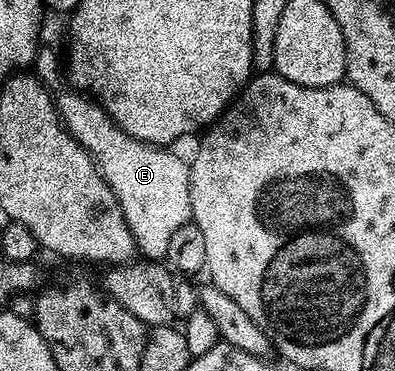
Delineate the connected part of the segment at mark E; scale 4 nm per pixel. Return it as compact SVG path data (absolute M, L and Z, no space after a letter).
M38 48L31 69L37 80L44 83L52 94L65 130L89 152L103 179L111 187L123 215L129 221L129 230L138 250L166 249L175 236L175 230L190 224L193 216L189 161L172 153L172 148L149 145L146 141L127 135L127 131L123 131L109 118L109 112L86 94L69 87L57 93L61 89L61 81L63 85L62 74L61 77L57 74L60 69L62 72L63 61L57 58L55 50Z

